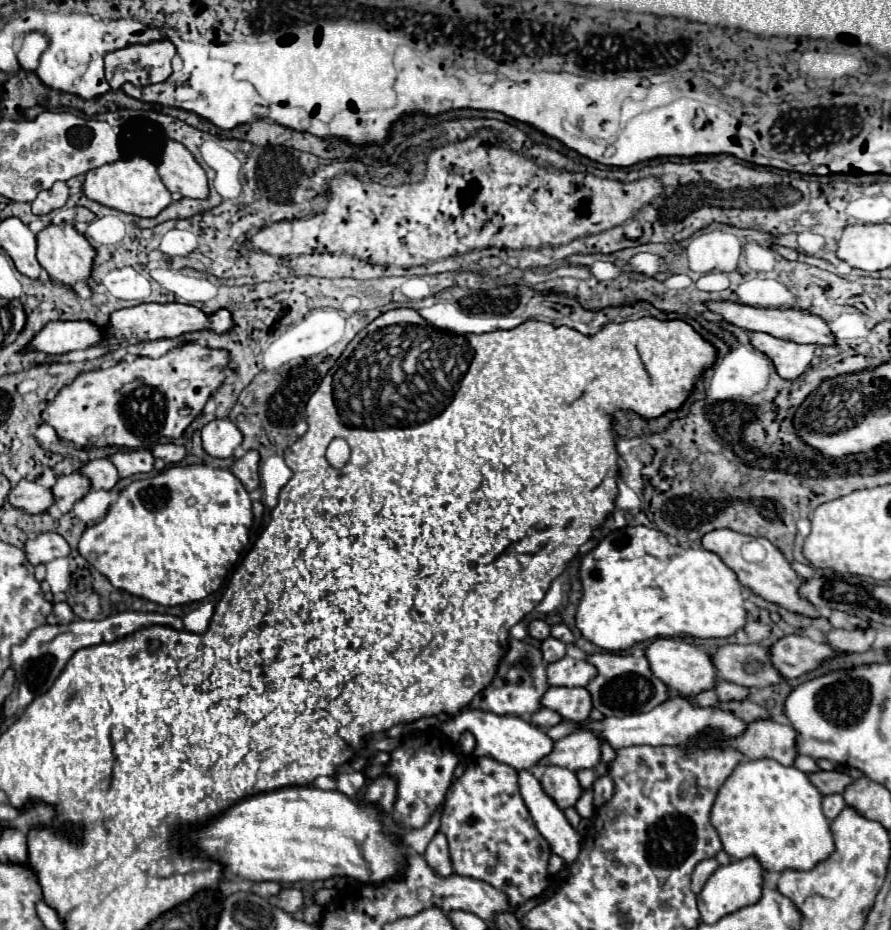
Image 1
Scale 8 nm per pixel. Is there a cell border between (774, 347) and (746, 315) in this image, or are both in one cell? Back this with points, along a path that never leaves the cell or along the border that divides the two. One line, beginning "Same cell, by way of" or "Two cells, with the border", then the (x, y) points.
Two cells, with the border (750, 333), (764, 332), (775, 338), (782, 338), (783, 340), (790, 340), (799, 344), (814, 344), (818, 346)

